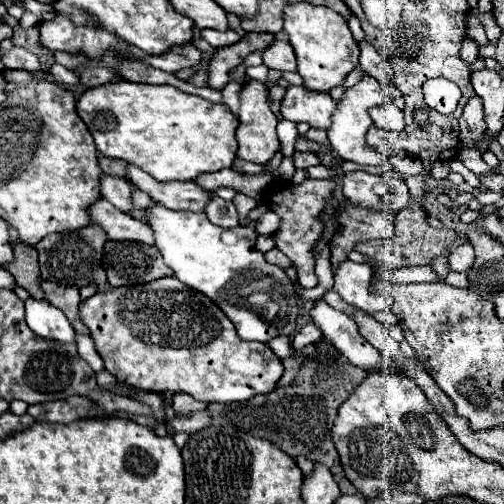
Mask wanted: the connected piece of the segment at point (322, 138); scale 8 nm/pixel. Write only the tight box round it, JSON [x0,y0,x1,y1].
[304,128,331,149]

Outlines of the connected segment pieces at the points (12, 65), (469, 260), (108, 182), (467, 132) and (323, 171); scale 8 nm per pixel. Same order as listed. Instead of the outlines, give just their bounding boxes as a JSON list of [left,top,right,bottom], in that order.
[[3,47,39,73],[449,243,473,273],[101,175,135,213],[459,95,485,143],[307,165,335,179]]

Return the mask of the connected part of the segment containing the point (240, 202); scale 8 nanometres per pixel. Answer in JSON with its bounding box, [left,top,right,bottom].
[235,193,255,225]

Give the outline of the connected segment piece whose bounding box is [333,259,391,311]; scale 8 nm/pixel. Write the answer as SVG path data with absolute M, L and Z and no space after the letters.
M343 261L335 273L333 289L343 297L345 303L355 305L363 311L389 311L391 299L371 293L373 269L365 263Z

